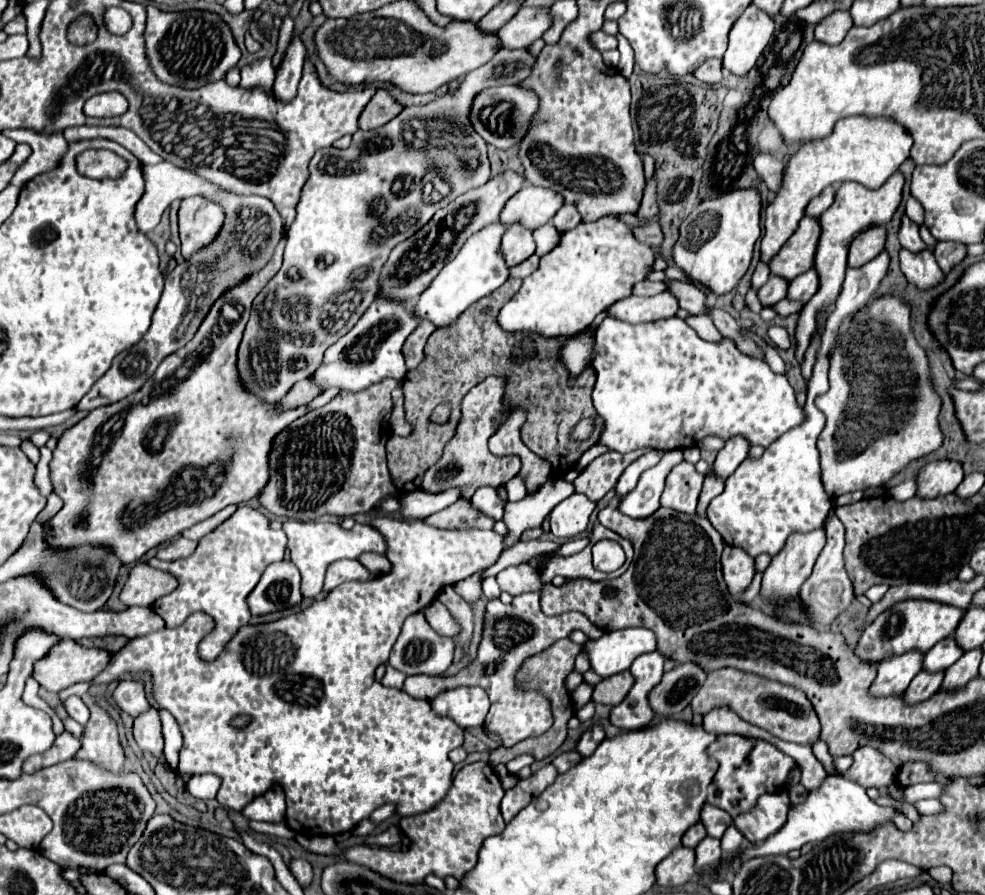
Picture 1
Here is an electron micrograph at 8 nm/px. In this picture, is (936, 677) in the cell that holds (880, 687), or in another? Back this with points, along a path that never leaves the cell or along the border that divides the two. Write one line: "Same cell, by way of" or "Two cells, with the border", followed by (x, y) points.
Two cells, with the border (903, 694), (905, 692), (905, 689), (908, 689), (910, 682), (912, 682), (912, 680), (923, 669)

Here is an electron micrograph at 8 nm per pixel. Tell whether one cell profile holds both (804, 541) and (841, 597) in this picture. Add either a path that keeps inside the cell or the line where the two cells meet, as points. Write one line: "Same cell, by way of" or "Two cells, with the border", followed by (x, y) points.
Two cells, with the border (799, 595), (802, 584), (810, 577), (814, 564), (826, 545), (827, 536), (824, 527)

